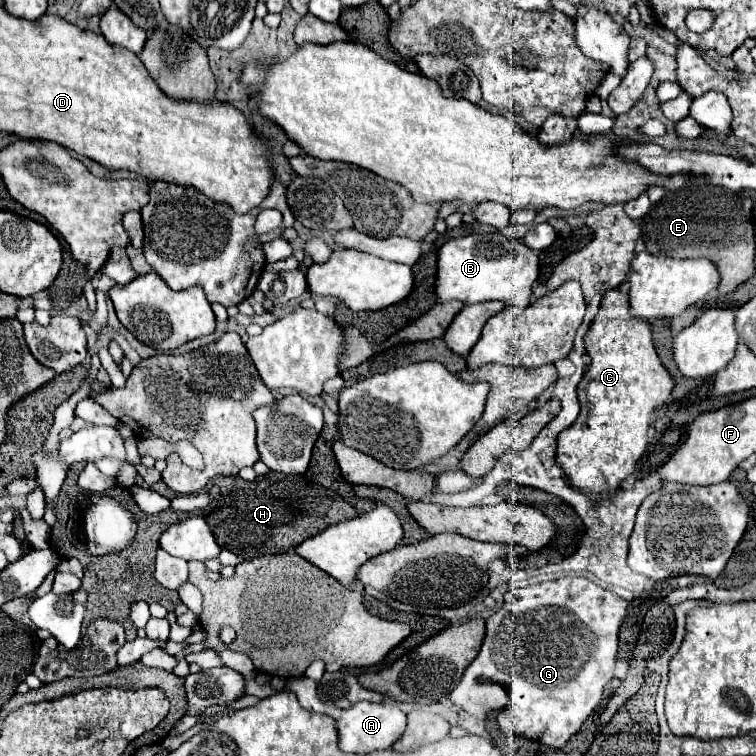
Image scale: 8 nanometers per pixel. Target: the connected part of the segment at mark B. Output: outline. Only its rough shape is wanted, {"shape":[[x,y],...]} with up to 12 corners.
{"shape":[[469,234],[437,260],[439,302],[527,308],[539,258],[521,240]]}

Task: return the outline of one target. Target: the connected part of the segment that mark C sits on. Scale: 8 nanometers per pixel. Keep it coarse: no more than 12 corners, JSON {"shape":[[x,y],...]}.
{"shape":[[605,292],[581,414],[557,438],[573,488],[635,470],[675,382],[651,324]]}

